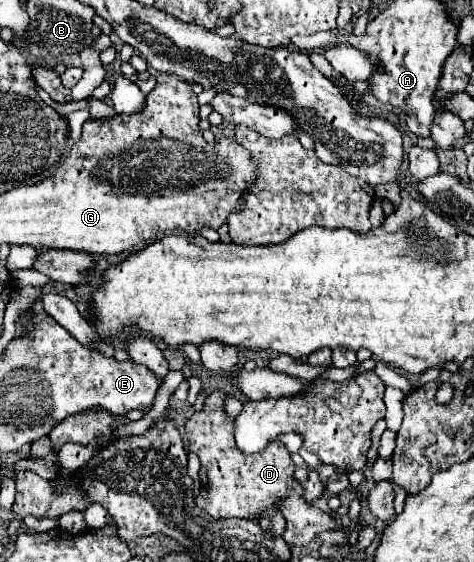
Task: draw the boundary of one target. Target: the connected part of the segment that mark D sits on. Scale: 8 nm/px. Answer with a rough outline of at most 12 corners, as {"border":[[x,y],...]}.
{"border":[[226,392],[186,422],[196,506],[216,520],[278,508],[306,546],[336,520],[302,496],[279,441],[236,450]]}

